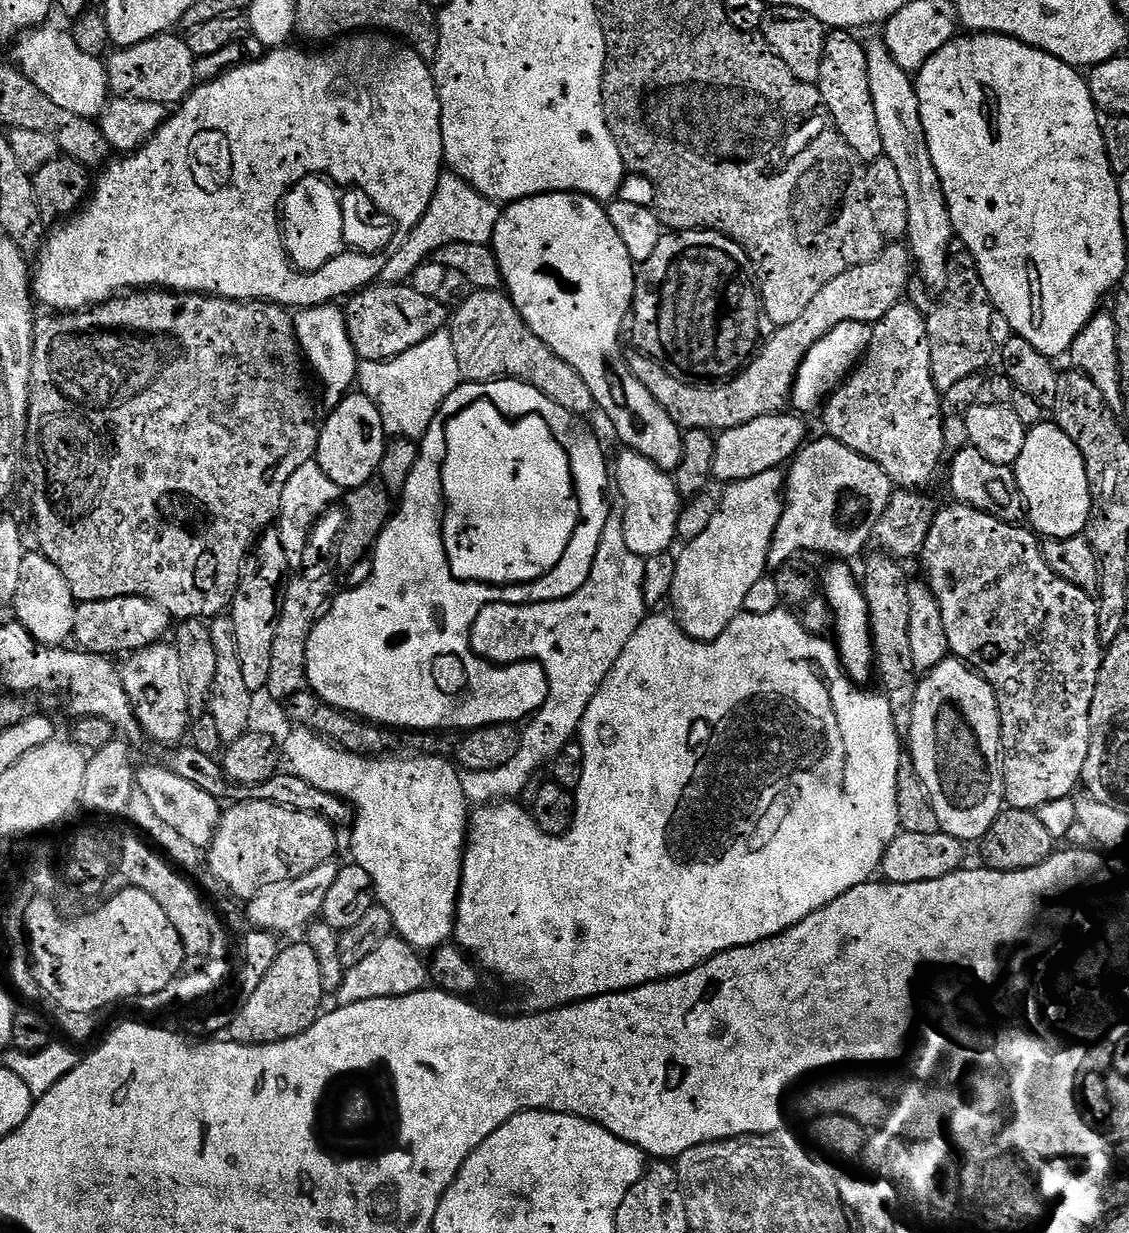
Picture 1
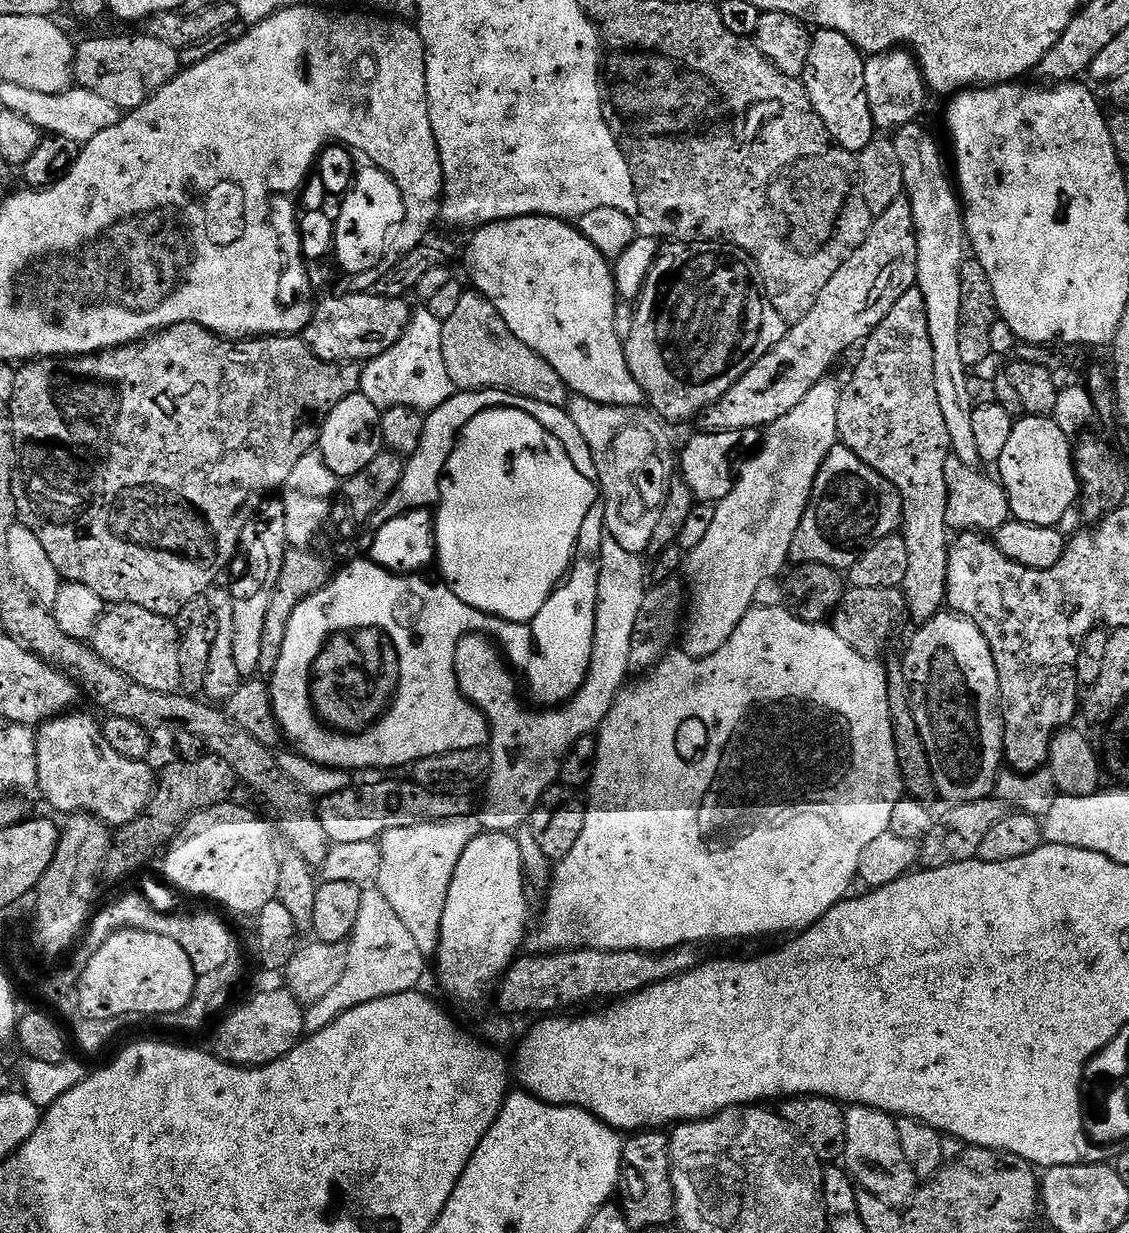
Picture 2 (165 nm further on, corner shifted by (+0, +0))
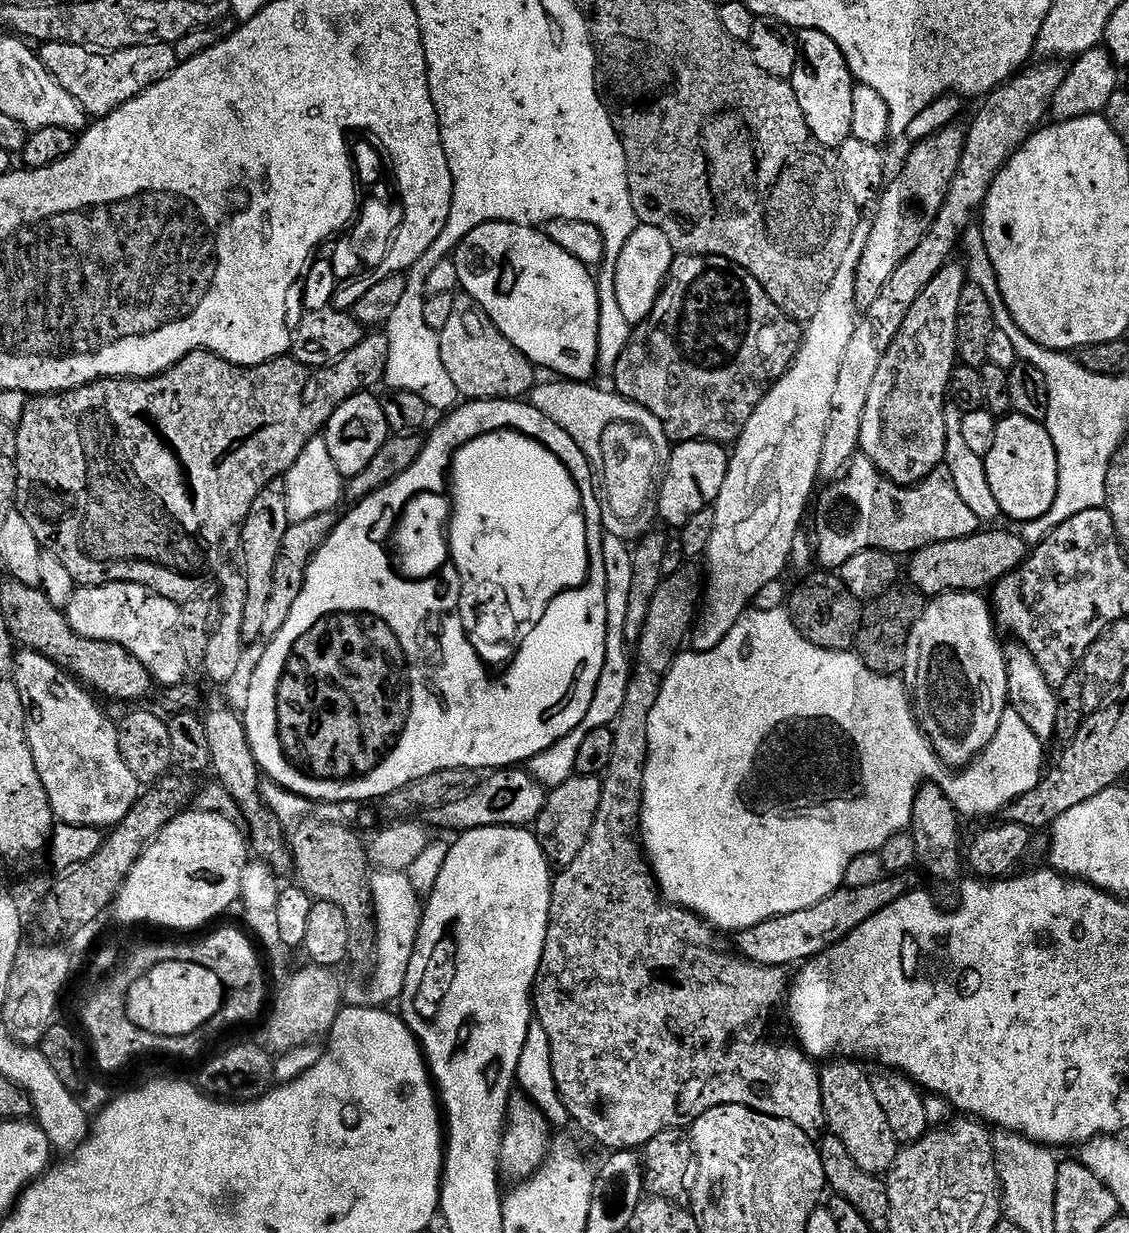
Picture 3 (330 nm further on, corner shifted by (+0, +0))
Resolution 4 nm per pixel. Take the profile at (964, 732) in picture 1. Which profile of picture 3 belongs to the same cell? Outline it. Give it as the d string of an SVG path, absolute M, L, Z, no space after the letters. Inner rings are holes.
M947 592L944 596L938 596L927 601L924 612L918 618L918 622L914 626L914 630L908 639L908 649L906 650L906 662L904 663L904 671L902 679L910 693L912 701L912 710L916 714L916 723L920 725L924 735L932 744L932 751L936 753L936 757L940 759L941 765L947 766L952 770L963 770L984 751L984 747L994 738L994 734L998 734L998 726L1002 722L1006 711L1006 701L1008 699L1008 667L1004 661L1005 649L1000 648L1000 644L996 641L997 625L994 623L994 612L990 607L989 601L983 595L975 592Z

